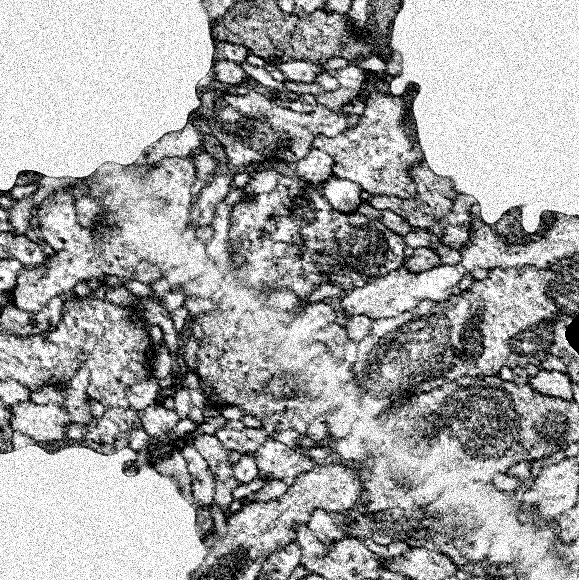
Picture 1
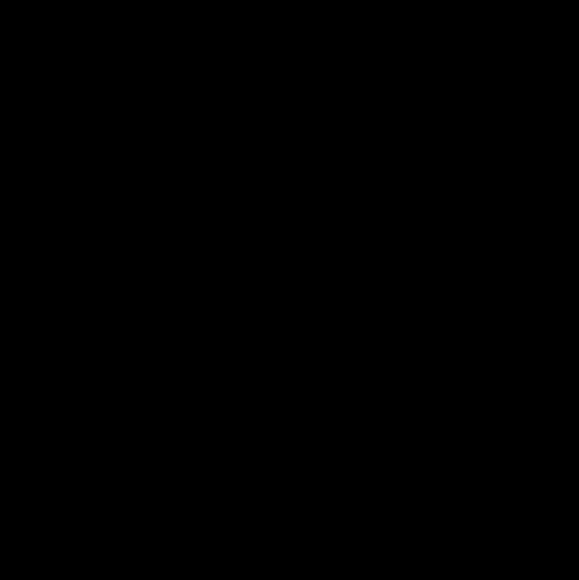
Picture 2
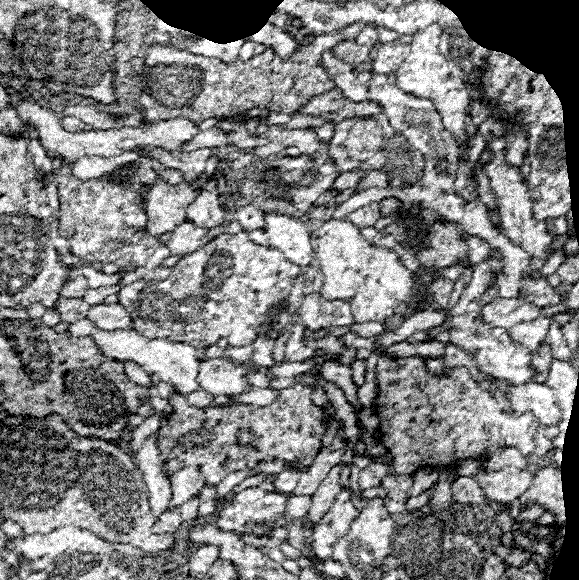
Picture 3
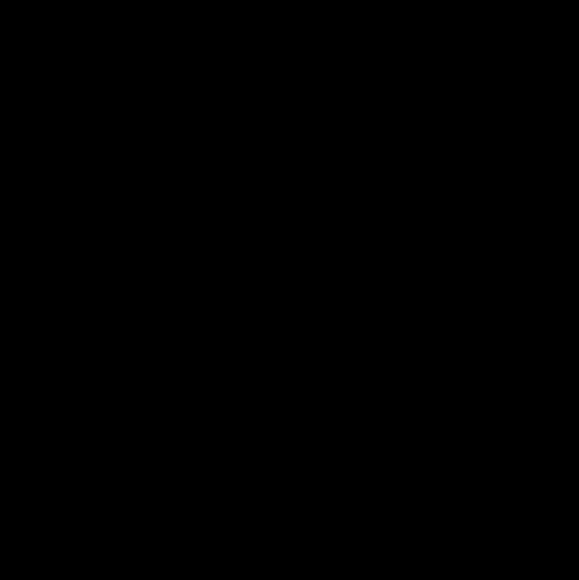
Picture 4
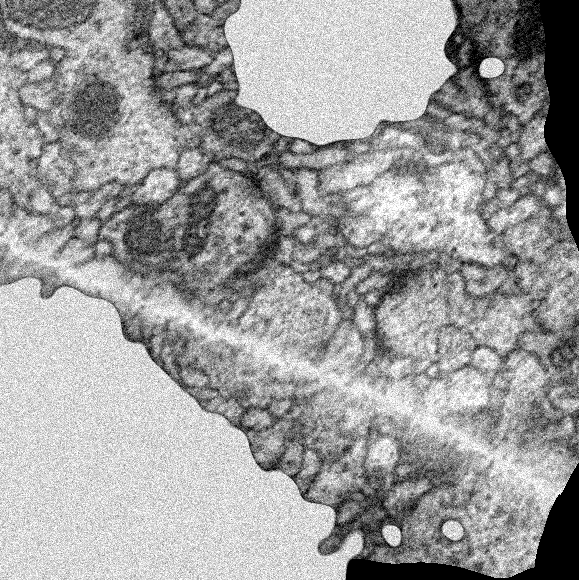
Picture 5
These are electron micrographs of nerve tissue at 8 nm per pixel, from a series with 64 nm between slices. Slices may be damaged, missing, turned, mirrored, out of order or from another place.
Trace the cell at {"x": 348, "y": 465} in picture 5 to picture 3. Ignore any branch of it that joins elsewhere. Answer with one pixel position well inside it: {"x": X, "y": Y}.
{"x": 335, "y": 523}

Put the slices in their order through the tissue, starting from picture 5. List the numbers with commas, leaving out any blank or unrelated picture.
5, 1, 3

